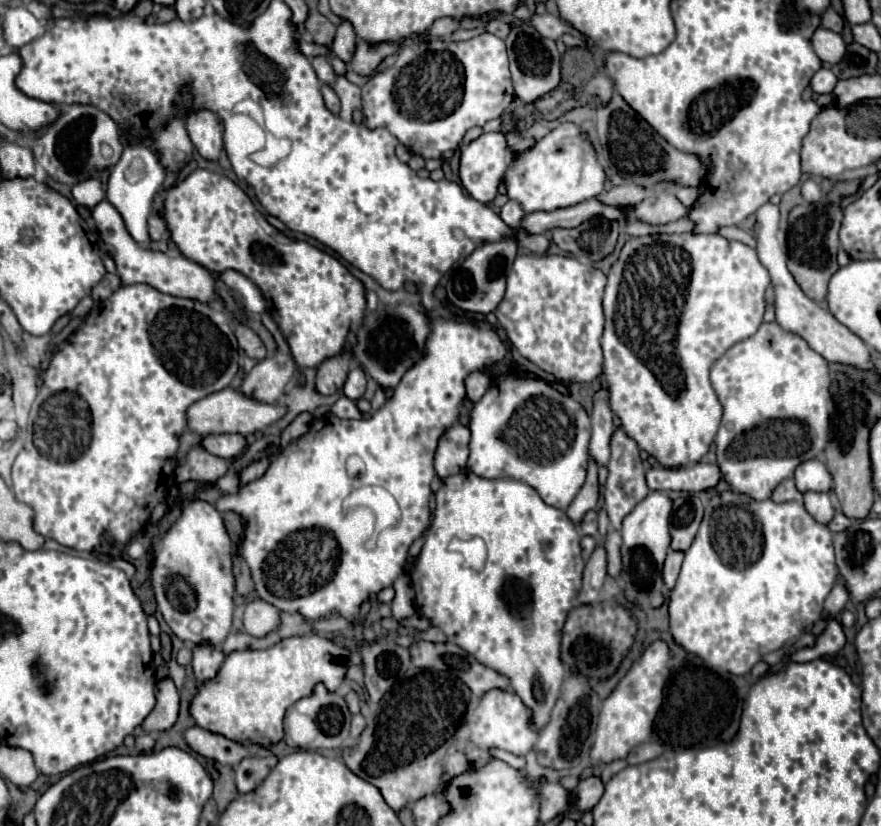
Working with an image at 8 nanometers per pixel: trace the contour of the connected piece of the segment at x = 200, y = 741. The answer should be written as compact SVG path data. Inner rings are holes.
M191 726L183 732L185 742L189 744L191 750L195 750L197 754L217 760L221 764L227 766L237 766L239 760L243 760L247 756L245 748L233 740L227 740L225 736L213 734L209 730L203 730L199 726Z

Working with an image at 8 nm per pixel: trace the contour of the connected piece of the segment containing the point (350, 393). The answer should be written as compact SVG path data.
M355 364L347 376L347 382L343 386L343 394L351 400L357 400L363 396L367 388L367 376L365 376L365 370L361 370L361 364Z

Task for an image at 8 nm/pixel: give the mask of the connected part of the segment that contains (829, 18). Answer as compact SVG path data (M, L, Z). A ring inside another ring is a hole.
M827 8L825 14L823 14L823 20L821 20L821 26L827 28L827 30L833 30L833 32L841 32L843 18L833 8Z

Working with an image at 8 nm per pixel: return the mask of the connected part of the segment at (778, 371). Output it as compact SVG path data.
M763 322L751 338L729 348L713 364L711 382L723 406L723 420L715 438L717 464L723 480L727 480L733 490L753 500L767 500L781 480L793 478L793 472L801 462L817 458L825 450L829 414L833 410L829 394L829 366L825 358L811 350L803 338L785 332L777 322Z

